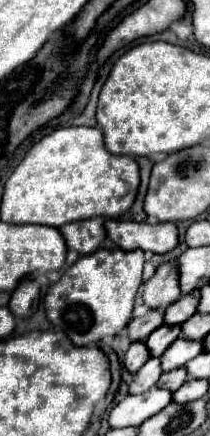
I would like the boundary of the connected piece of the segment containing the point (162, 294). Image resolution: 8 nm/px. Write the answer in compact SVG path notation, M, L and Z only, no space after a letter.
M167 261L157 267L155 275L145 283L143 299L151 309L165 309L181 297L179 289L179 263Z

